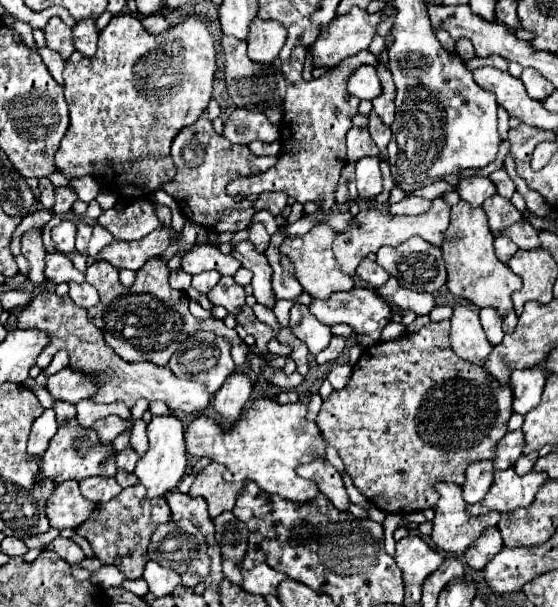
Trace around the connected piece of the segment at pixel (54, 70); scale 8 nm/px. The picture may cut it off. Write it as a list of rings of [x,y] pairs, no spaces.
[[[38,49],[38,53],[40,53],[44,65],[48,67],[50,75],[54,77],[54,81],[56,81],[58,85],[62,85],[62,71],[64,71],[64,63],[66,63],[66,61],[64,61],[56,51],[52,51],[52,49]]]

